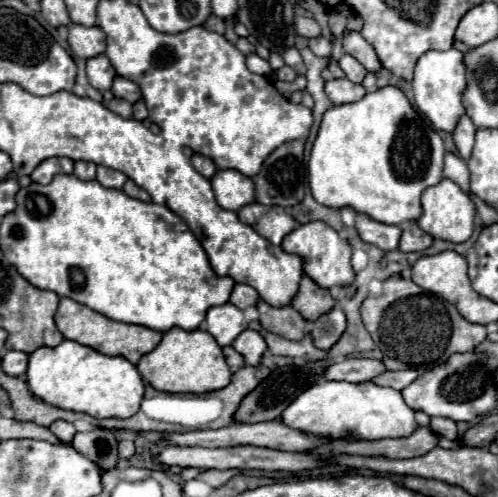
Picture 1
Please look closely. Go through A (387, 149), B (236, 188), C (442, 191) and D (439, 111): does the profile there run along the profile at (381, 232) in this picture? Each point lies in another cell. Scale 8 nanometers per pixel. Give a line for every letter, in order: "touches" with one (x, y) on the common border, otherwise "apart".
A: touches (378, 221)
B: apart
C: apart
D: apart

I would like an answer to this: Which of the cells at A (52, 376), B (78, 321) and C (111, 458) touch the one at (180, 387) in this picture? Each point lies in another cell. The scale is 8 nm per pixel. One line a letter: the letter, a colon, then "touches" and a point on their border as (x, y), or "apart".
A: touches (142, 378)
B: touches (151, 350)
C: apart

